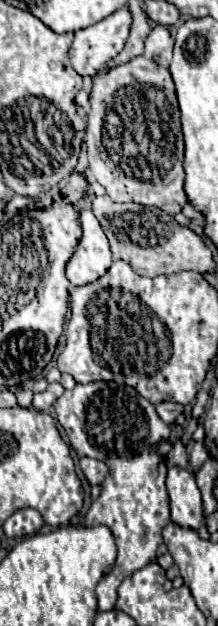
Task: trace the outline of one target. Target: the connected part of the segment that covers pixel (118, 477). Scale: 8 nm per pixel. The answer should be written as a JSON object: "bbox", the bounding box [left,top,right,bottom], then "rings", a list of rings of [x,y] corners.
{"bbox":[54,382,170,610],"rings":[[[116,382],[76,384],[72,390],[66,390],[56,400],[54,410],[76,454],[96,458],[108,464],[108,476],[100,482],[100,496],[90,504],[84,516],[84,526],[108,526],[114,536],[116,550],[118,550],[116,560],[112,564],[112,570],[104,574],[96,586],[98,610],[112,610],[116,604],[116,590],[120,582],[156,558],[156,548],[162,544],[162,528],[170,522],[168,492],[164,484],[168,466],[166,466],[164,456],[156,454],[156,446],[170,438],[170,428],[160,420],[160,416],[156,416],[152,402],[142,398],[134,388],[118,386]]]}

